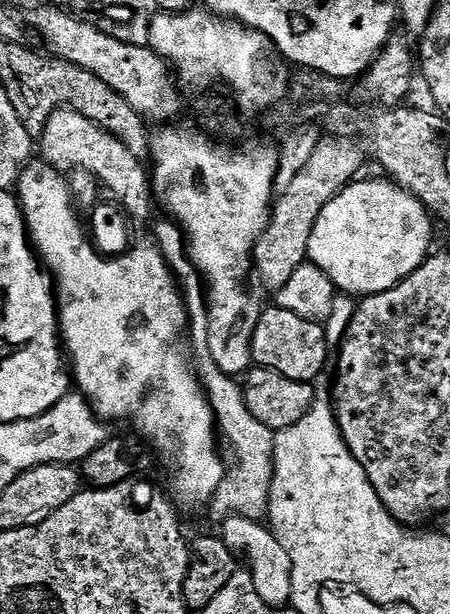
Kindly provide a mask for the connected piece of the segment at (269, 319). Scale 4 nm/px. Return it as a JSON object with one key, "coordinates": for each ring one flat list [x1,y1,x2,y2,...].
{"coordinates":[[276,304,271,305,271,310,263,309,259,313,256,332,252,336,252,356,257,365,280,372,280,376,288,376,288,380,313,383,326,366,326,349,328,343,323,323,304,320]]}

